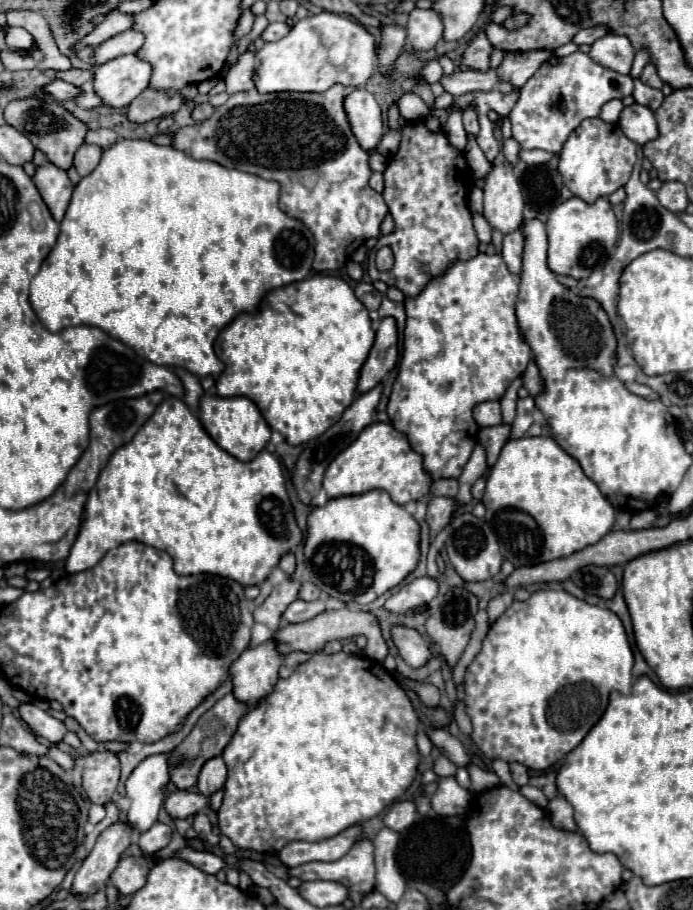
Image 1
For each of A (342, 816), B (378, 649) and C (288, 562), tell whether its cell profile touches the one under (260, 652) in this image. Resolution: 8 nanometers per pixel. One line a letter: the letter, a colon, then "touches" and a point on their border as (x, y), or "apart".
A: touches (267, 694)
B: touches (278, 645)
C: apart

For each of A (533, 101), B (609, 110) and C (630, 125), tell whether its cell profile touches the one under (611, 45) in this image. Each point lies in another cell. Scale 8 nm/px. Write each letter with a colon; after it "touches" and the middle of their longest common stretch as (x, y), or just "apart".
A: touches (604, 66)
B: apart
C: apart

